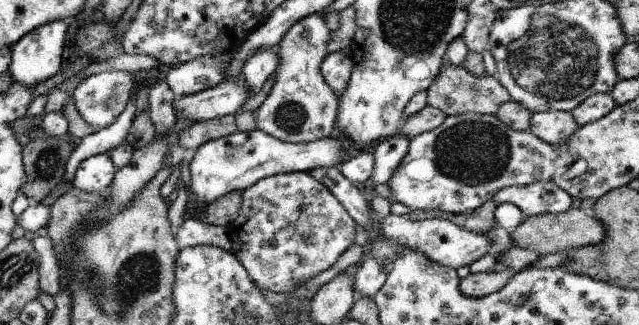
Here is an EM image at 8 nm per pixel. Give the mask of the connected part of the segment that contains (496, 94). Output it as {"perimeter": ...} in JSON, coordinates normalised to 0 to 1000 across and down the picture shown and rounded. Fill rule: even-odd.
{"perimeter":[[[700,188],[692,200],[689,225],[682,231],[682,243],[667,280],[668,320],[689,335],[700,357],[734,348],[775,354],[782,323],[800,308],[795,277],[782,255],[776,231],[761,228],[745,237],[726,203],[707,200]]]}

